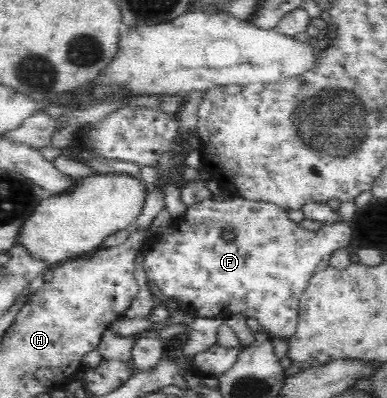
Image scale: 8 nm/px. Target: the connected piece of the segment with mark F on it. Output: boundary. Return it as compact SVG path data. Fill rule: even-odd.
M233 195L221 201L210 198L194 203L182 216L172 219L166 230L160 230L160 234L151 234L146 240L148 254L143 258L143 268L147 282L158 288L163 296L174 299L196 318L210 318L217 322L219 316L226 318L239 313L258 319L258 324L278 338L288 338L295 333L298 299L308 279L316 271L326 268L332 251L348 247L352 238L349 221L325 225L316 231L306 230L289 218L282 206ZM224 227L234 231L234 240L226 242L222 238L219 232Z

